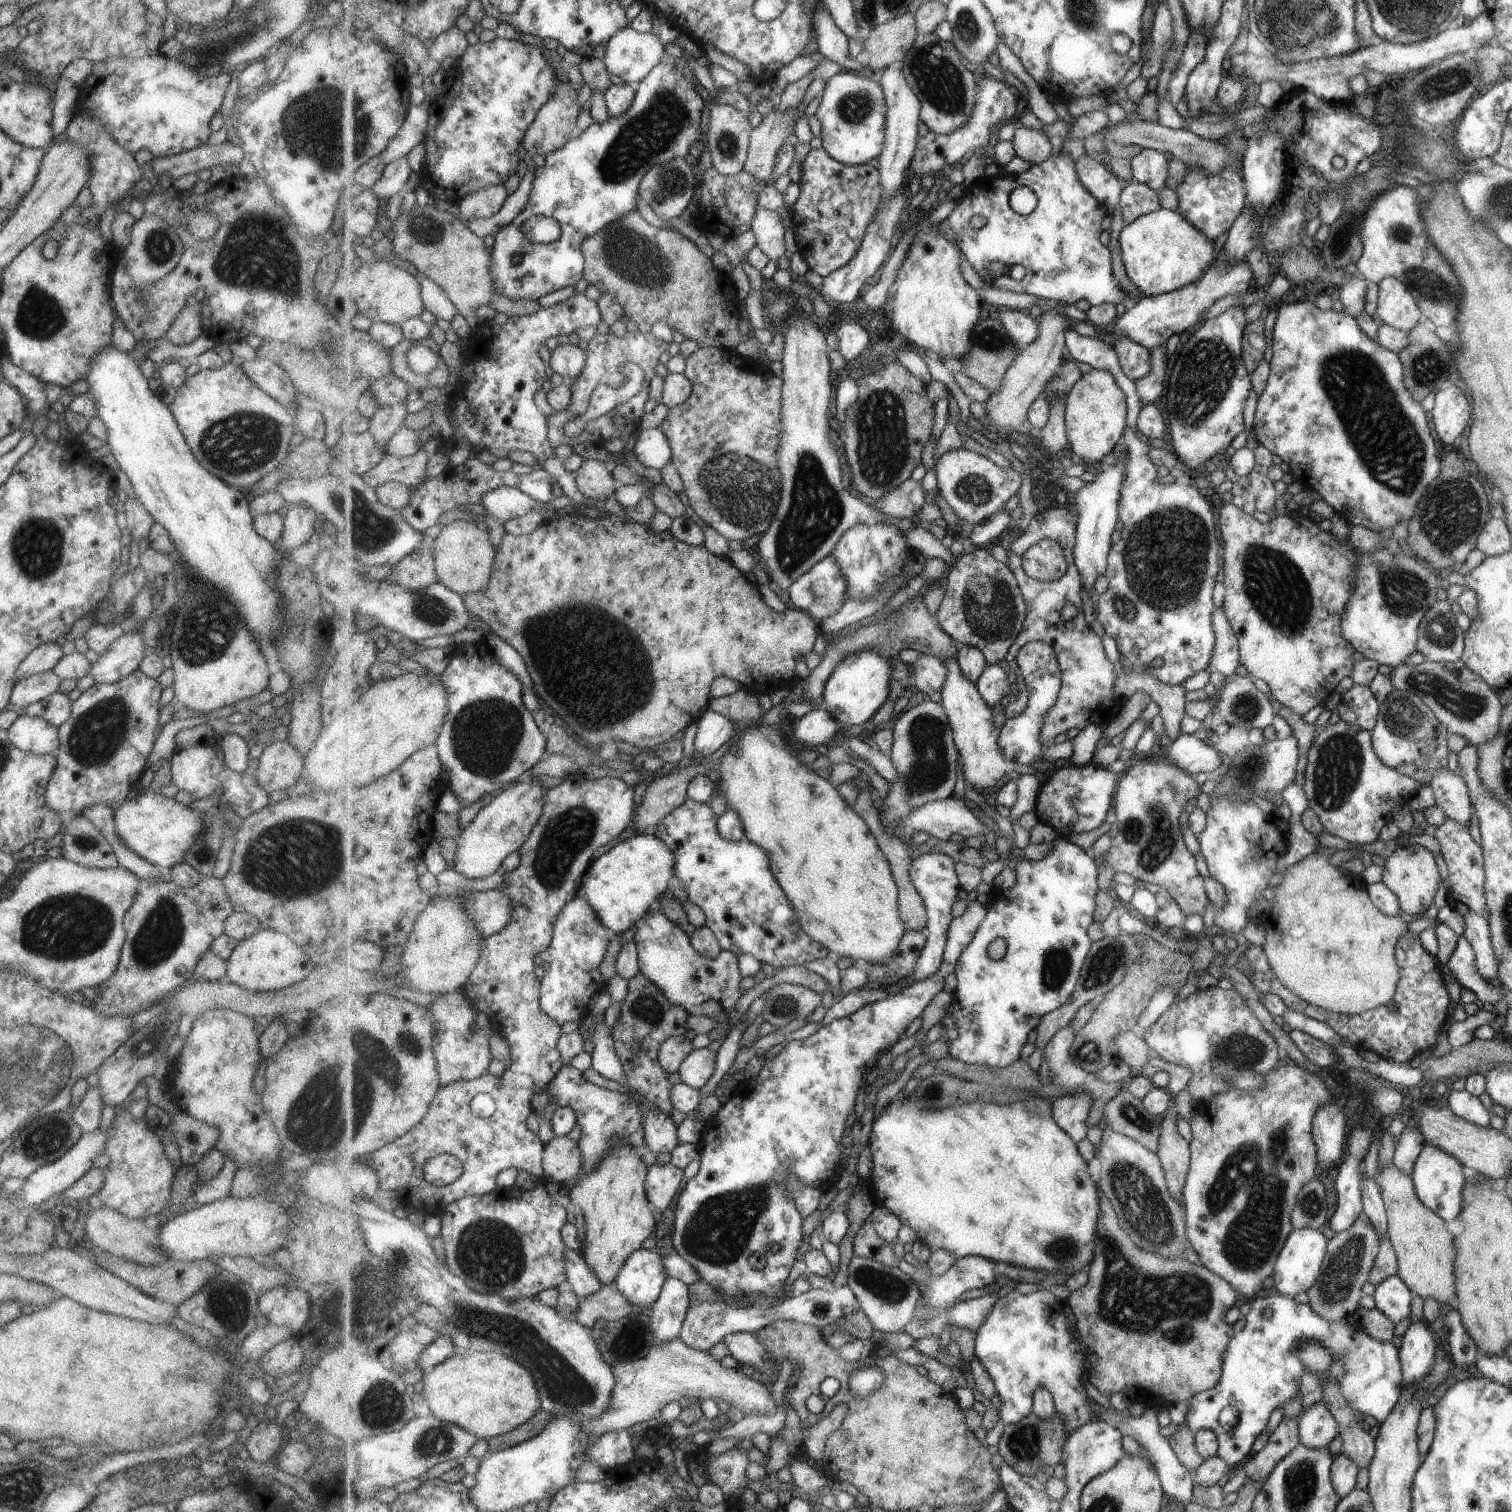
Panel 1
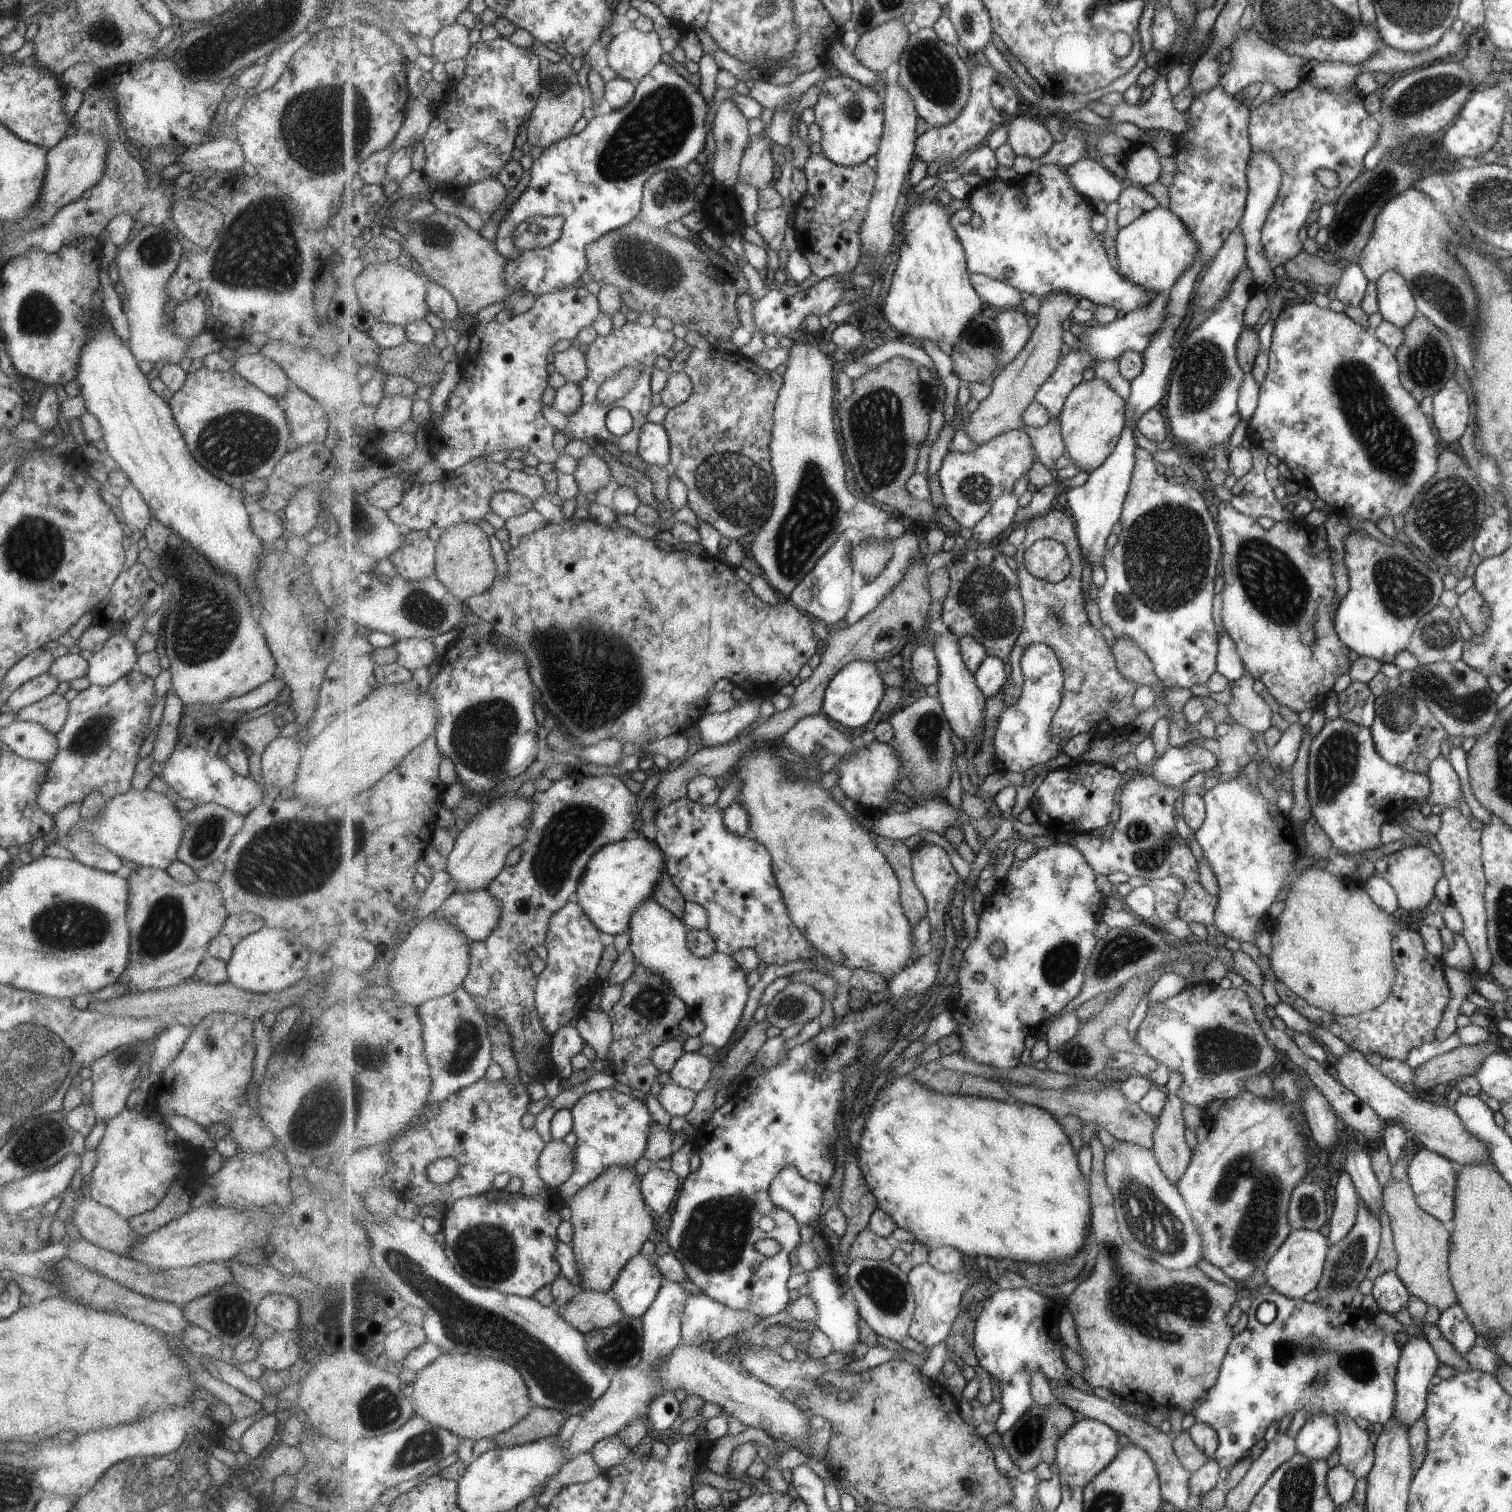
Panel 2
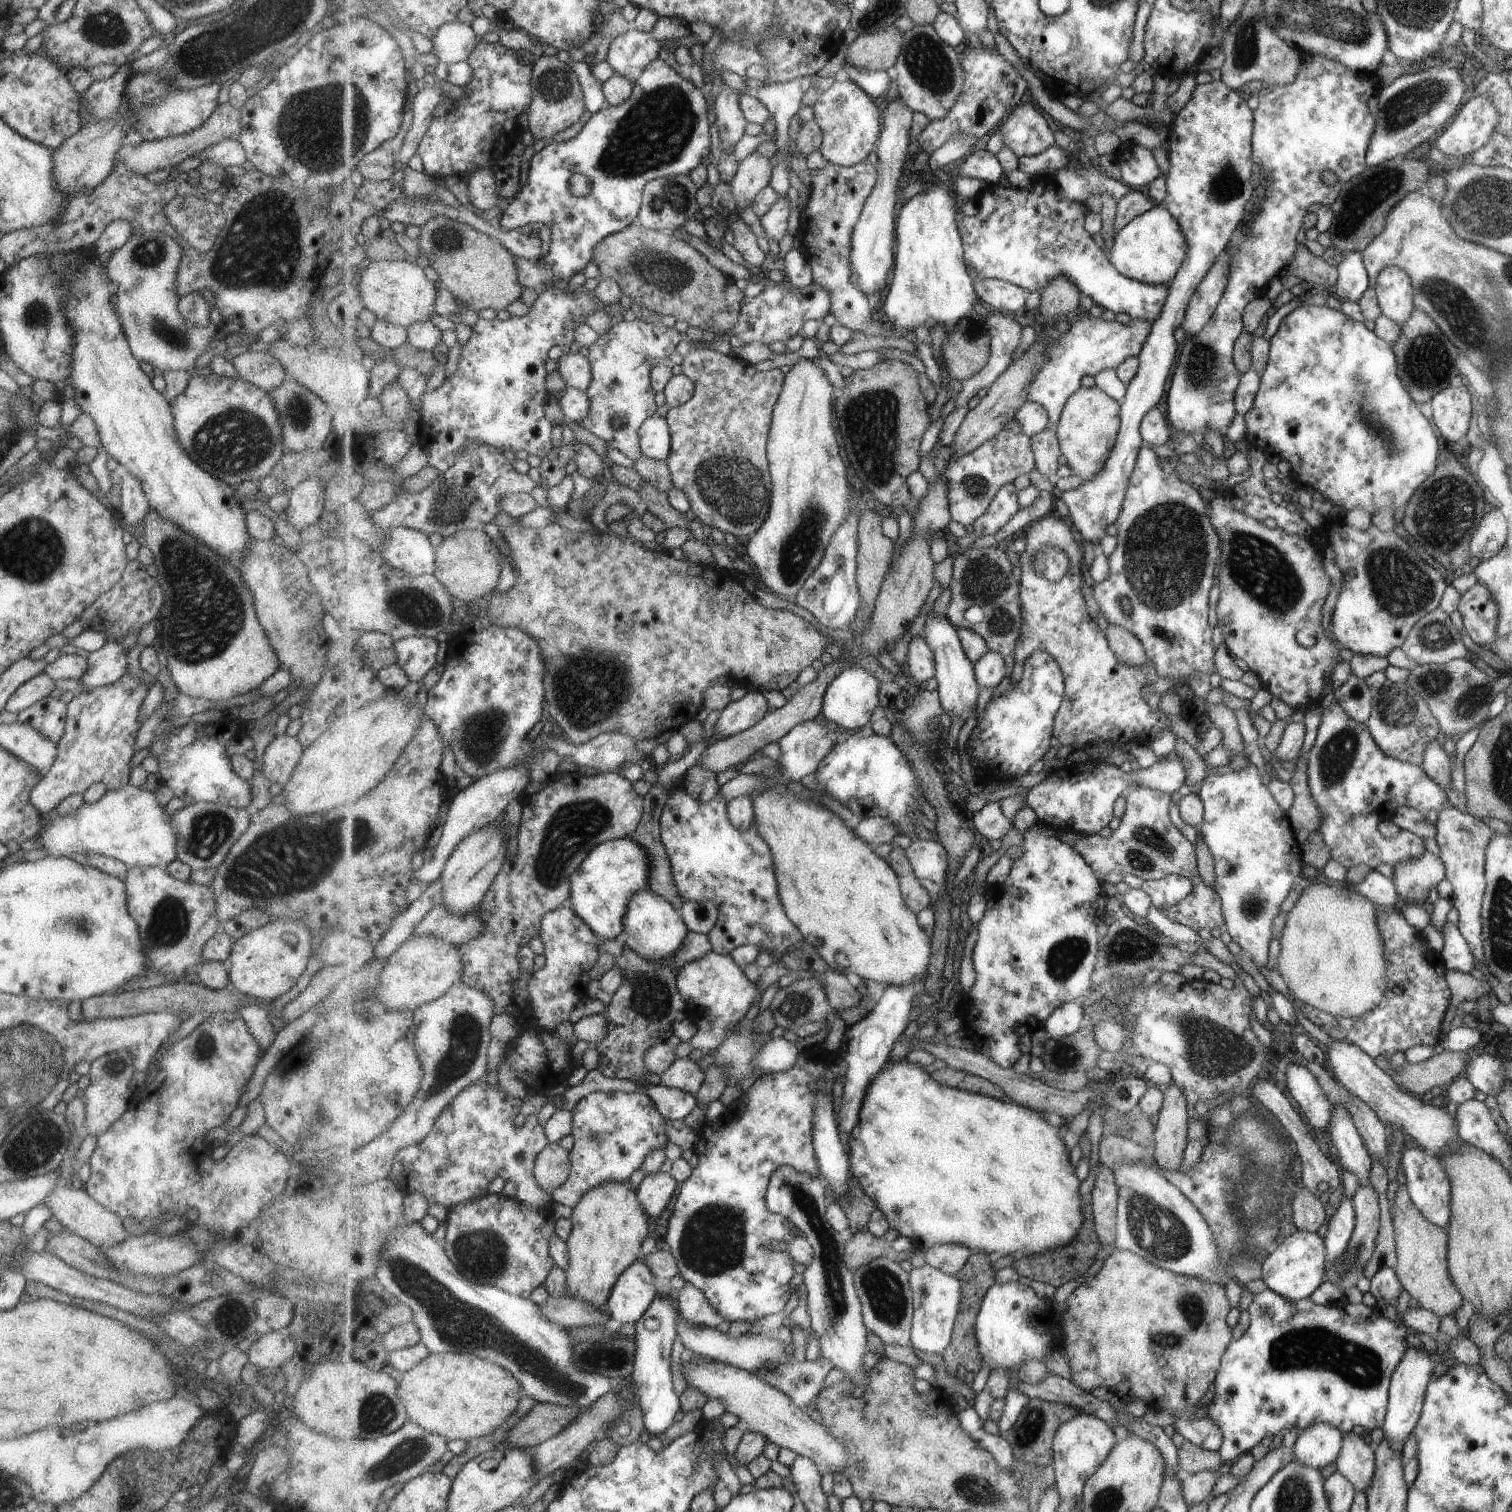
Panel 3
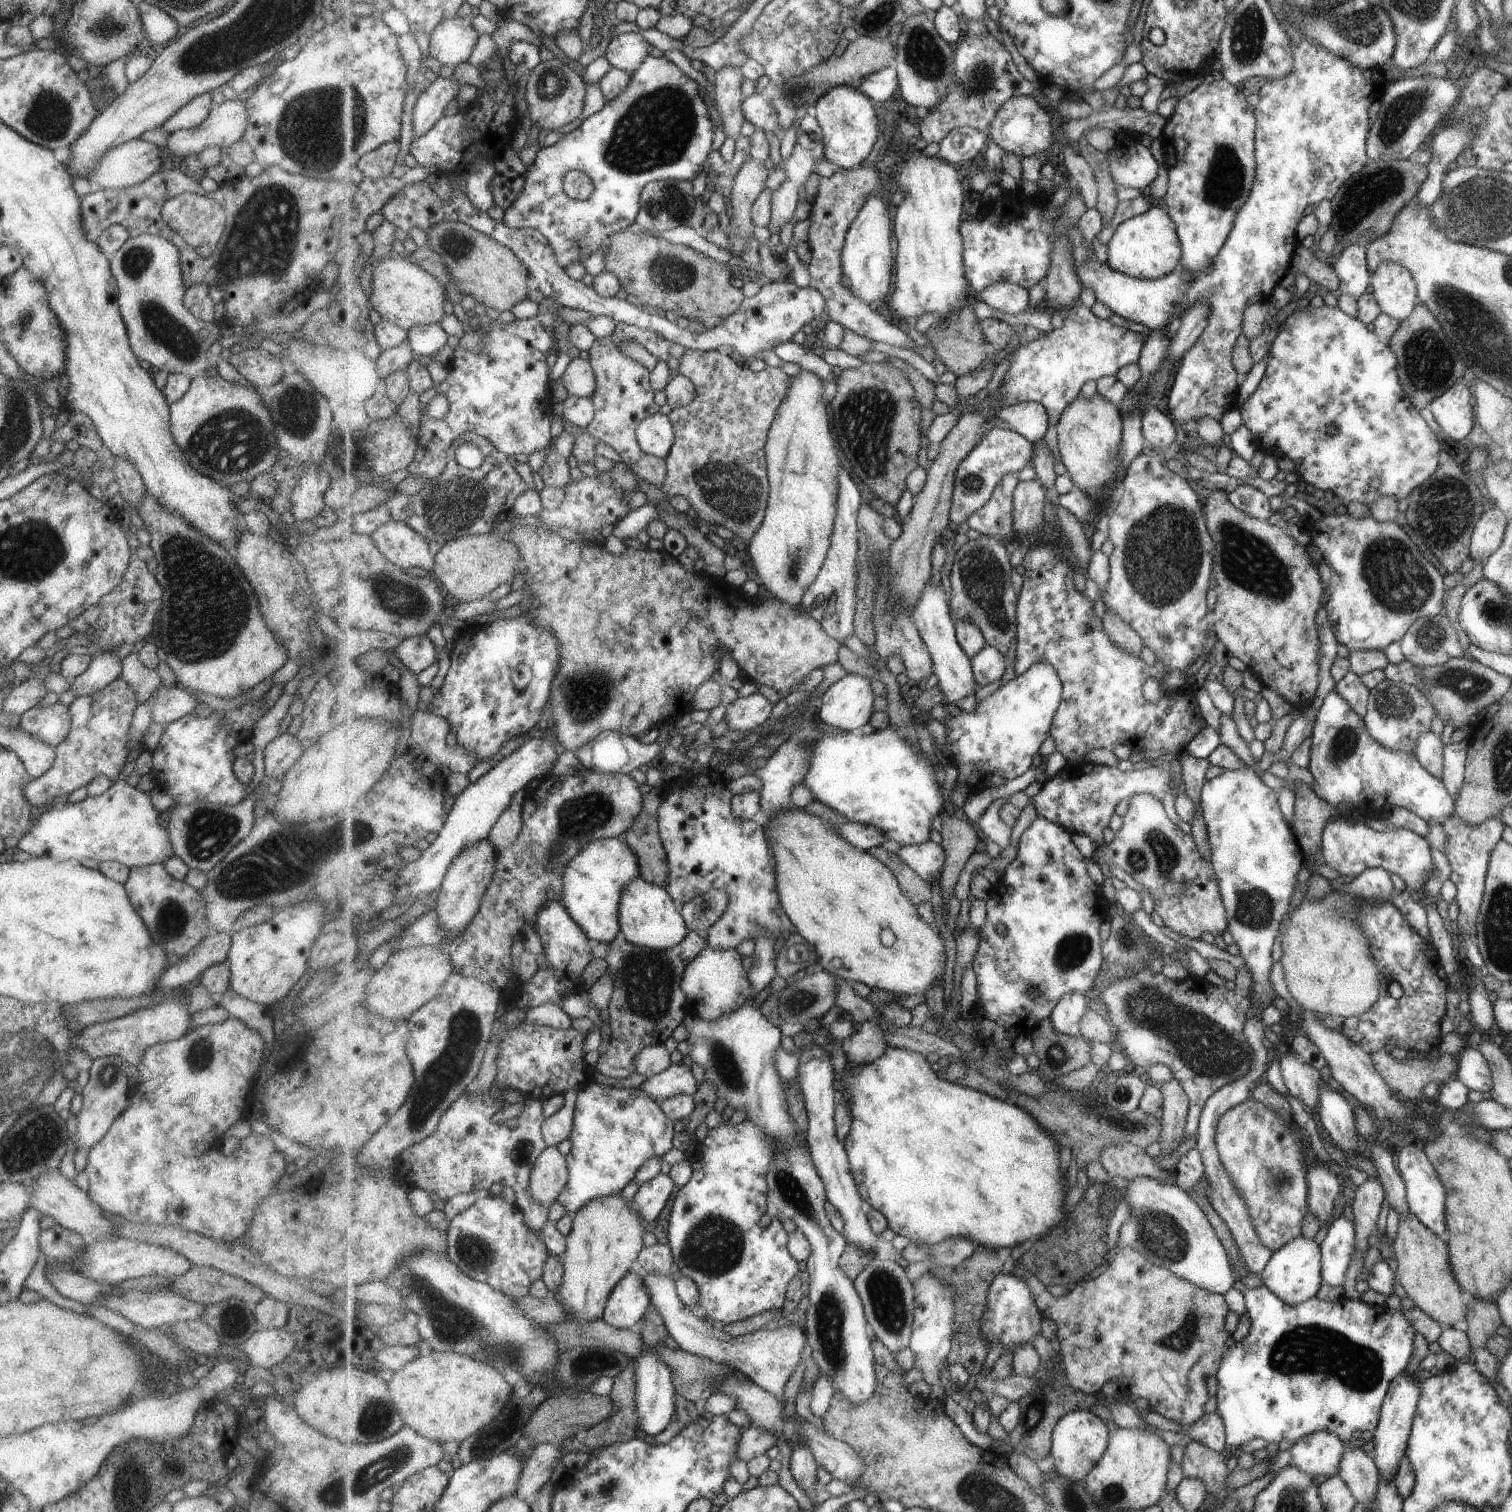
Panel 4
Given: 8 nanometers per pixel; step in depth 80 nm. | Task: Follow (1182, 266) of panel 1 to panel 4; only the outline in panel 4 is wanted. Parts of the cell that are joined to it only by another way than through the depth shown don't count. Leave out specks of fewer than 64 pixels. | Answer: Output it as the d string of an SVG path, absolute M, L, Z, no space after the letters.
M1157 206L1149 207L1147 212L1122 222L1113 238L1107 243L1107 262L1118 271L1140 279L1158 279L1175 268L1182 248L1175 236L1174 221Z

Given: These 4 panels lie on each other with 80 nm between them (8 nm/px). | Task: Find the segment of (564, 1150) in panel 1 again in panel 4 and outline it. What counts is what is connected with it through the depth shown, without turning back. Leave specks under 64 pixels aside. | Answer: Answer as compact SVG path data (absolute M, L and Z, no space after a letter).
M548 1146L538 1156L538 1162L531 1173L532 1197L541 1204L550 1206L558 1200L559 1193L567 1186L569 1179L567 1156L563 1156L557 1146Z

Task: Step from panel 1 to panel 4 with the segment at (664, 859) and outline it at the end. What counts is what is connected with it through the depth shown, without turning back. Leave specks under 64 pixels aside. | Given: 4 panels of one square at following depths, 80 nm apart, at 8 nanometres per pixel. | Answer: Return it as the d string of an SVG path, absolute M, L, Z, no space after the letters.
M605 837L590 842L567 865L561 903L579 923L591 941L611 943L622 934L620 904L625 887L640 876L642 868L631 845L620 837Z

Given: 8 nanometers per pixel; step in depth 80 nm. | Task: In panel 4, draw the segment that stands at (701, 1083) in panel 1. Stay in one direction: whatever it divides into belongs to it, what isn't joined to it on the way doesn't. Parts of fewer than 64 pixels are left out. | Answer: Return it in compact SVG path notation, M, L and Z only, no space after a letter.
M673 1063L667 1070L647 1078L640 1086L657 1101L678 1094L694 1095L699 1087L691 1069L681 1063Z

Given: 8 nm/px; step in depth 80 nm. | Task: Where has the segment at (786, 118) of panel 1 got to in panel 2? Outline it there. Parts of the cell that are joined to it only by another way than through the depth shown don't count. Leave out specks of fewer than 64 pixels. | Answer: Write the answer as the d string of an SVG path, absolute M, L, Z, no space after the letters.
M764 132L750 137L740 166L742 183L753 185L762 191L771 182L775 182L778 169L771 154L773 144L775 143Z

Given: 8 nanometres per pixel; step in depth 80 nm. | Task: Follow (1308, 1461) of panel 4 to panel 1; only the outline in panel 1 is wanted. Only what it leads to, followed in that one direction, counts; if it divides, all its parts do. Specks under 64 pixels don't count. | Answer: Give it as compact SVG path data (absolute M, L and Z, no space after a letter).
M1322 1401L1305 1409L1297 1420L1298 1444L1305 1448L1327 1448L1338 1434L1336 1422Z

